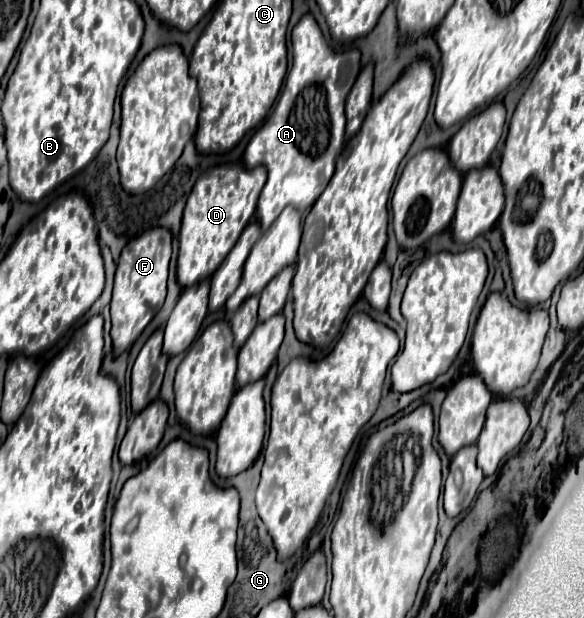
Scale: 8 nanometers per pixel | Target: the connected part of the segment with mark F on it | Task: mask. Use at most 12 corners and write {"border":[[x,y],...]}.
{"border":[[150,229],[118,261],[114,357],[166,299],[172,235]]}

